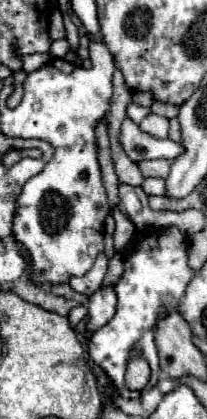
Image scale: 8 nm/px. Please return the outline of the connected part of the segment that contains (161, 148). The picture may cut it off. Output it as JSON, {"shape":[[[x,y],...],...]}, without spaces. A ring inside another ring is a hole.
{"shape":[[[124,119],[122,123],[122,147],[126,155],[138,163],[144,159],[168,159],[174,161],[178,155],[184,153],[182,143],[172,139],[158,139],[150,133],[140,131],[140,127],[132,119]]]}

